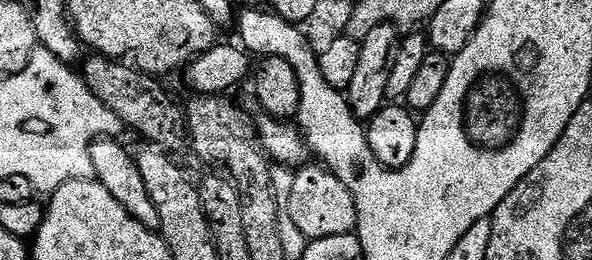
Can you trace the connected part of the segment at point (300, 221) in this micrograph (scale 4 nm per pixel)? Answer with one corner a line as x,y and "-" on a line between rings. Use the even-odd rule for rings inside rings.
303,166
294,173
295,181
291,184
291,193
285,200
285,215
305,234
308,242
320,240
321,238
337,238
338,236
349,236
357,228
357,206
353,194
337,178
333,172
325,166
311,168

